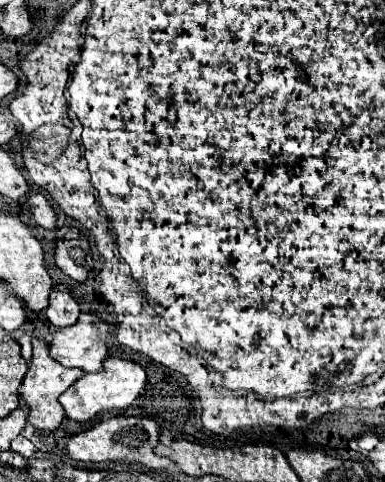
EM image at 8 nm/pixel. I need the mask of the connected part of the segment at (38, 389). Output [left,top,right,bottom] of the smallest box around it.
[19,339,85,431]

